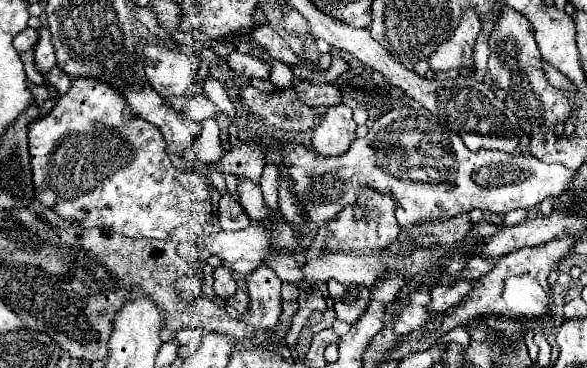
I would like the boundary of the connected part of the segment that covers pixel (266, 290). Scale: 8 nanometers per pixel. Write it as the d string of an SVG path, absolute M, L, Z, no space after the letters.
M266 264L256 268L248 276L250 308L240 320L252 328L274 328L282 314L280 284L280 278Z

